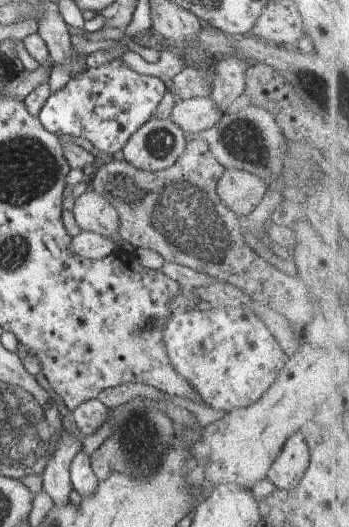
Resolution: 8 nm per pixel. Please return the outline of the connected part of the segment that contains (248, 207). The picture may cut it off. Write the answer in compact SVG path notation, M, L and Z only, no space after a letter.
M224 169L217 182L219 199L236 216L251 214L266 194L266 183L247 170Z

